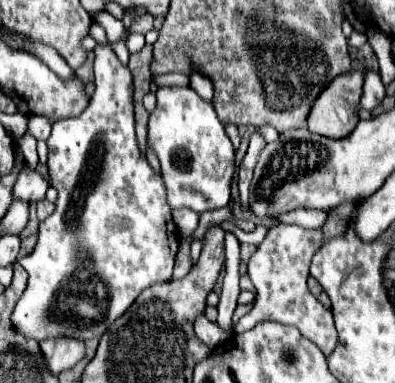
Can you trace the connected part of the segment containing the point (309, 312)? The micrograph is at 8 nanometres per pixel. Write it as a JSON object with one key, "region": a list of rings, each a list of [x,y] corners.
{"region":[[[275,225],[269,229],[263,243],[249,259],[249,277],[255,285],[257,297],[253,309],[235,325],[235,333],[247,331],[259,321],[277,321],[297,327],[301,335],[313,341],[325,355],[333,351],[337,345],[333,315],[307,289],[309,265],[315,251],[321,247],[321,237],[321,229],[303,229],[299,225]]]}

